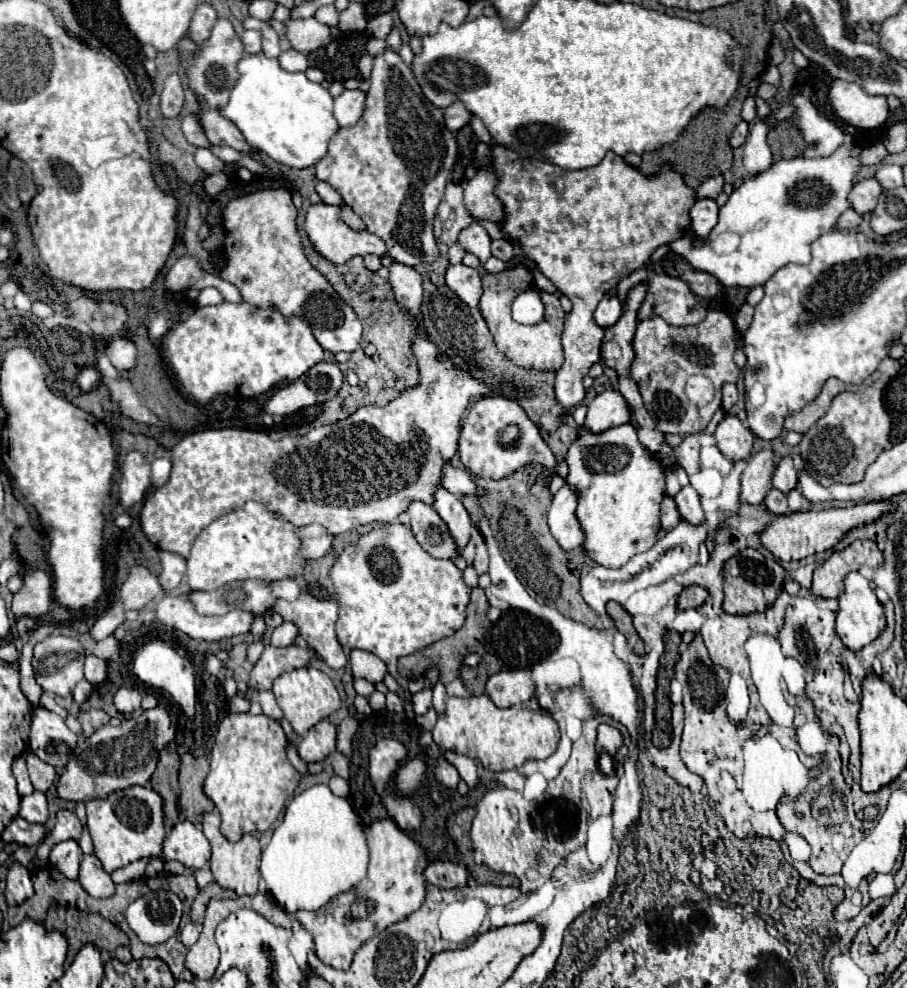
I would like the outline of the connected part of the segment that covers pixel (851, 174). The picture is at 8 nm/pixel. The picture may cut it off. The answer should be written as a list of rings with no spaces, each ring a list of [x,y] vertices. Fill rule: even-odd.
[[[853,141],[839,145],[837,151],[827,157],[775,161],[753,179],[745,179],[743,185],[731,193],[729,201],[719,208],[719,223],[709,243],[695,249],[687,235],[669,243],[669,249],[683,255],[695,269],[715,275],[725,287],[765,285],[783,265],[811,261],[811,243],[823,233],[833,231],[839,215],[851,207],[847,195],[861,167],[861,147]],[[727,233],[739,235],[739,243],[729,253],[717,253],[715,243]]]

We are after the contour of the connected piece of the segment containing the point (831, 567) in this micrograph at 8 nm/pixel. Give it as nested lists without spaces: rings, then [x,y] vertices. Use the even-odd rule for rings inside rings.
[[[855,541],[843,551],[835,551],[821,567],[813,573],[811,591],[817,597],[837,599],[843,593],[843,579],[851,571],[859,571],[861,567],[877,569],[883,565],[883,553],[879,551],[875,541]]]

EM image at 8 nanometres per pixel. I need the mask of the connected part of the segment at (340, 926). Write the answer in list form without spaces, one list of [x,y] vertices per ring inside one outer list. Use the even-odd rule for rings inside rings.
[[[381,819],[371,823],[367,829],[367,845],[371,855],[369,871],[357,887],[333,897],[323,909],[295,913],[297,921],[313,935],[317,957],[325,965],[341,971],[351,967],[355,951],[365,941],[415,913],[423,905],[427,893],[427,883],[423,879],[427,867],[425,849],[399,829],[395,821]]]

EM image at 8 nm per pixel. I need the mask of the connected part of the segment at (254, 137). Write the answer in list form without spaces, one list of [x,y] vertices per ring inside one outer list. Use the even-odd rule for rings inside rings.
[[[263,53],[245,55],[237,71],[239,81],[221,115],[239,127],[247,143],[291,169],[307,169],[321,161],[339,131],[333,117],[333,95],[319,83],[309,81],[305,73],[283,71],[277,59],[267,59]]]

